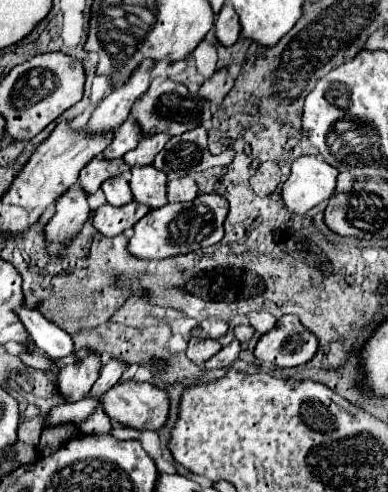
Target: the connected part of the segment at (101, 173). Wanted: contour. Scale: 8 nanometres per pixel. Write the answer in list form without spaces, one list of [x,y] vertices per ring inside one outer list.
[[[92,158],[80,172],[80,186],[86,188],[88,194],[94,194],[104,180],[130,172],[130,166],[120,158],[120,160],[106,160],[106,158]]]

